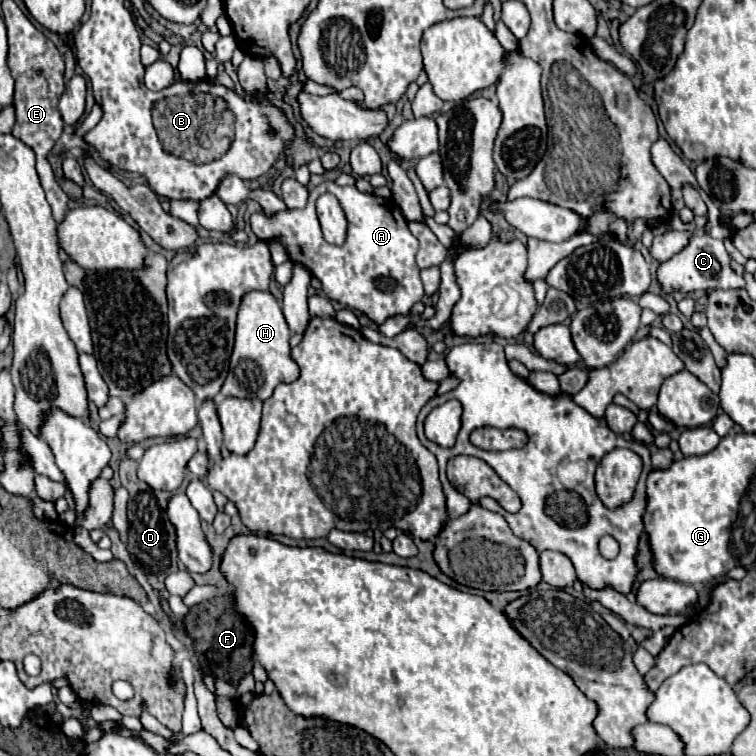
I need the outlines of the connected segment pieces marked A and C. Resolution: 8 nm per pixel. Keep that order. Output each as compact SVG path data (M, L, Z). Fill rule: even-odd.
M322 182L310 192L308 206L304 210L284 210L268 218L262 212L252 216L252 230L260 240L280 238L290 260L304 264L312 276L322 284L322 292L340 302L346 308L360 310L368 314L376 324L396 314L410 314L412 304L420 302L424 296L424 286L420 280L420 268L416 264L418 240L408 230L406 218L398 212L394 200L382 202L374 194L364 194L356 186L338 186L336 182ZM322 192L332 192L342 210L346 210L348 230L346 242L342 246L328 244L322 238L314 202Z
M706 232L702 234L694 234L690 244L676 256L672 256L666 262L658 264L656 270L660 288L664 294L674 294L674 292L708 292L708 290L716 290L716 288L724 288L724 290L740 290L746 286L744 278L734 274L734 270L730 268L730 256L724 248L722 240L714 240L710 238Z

